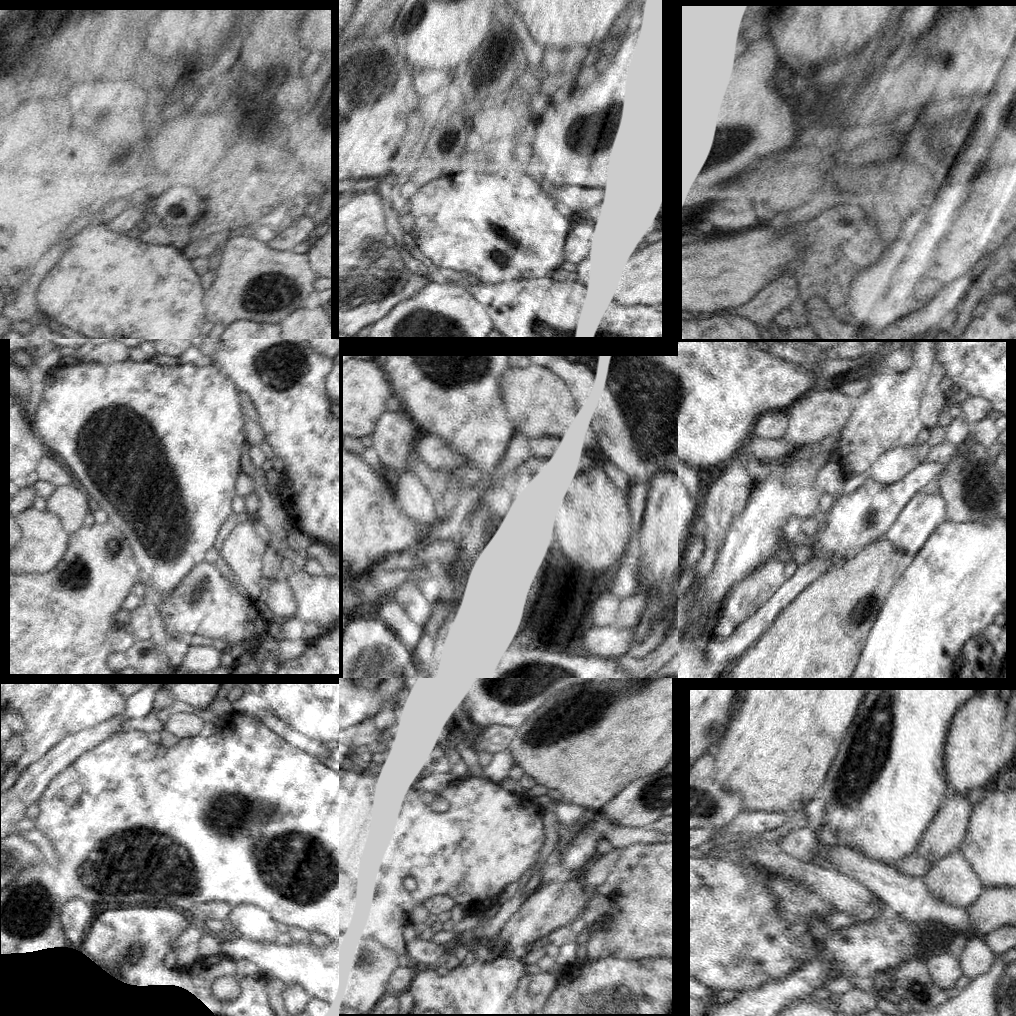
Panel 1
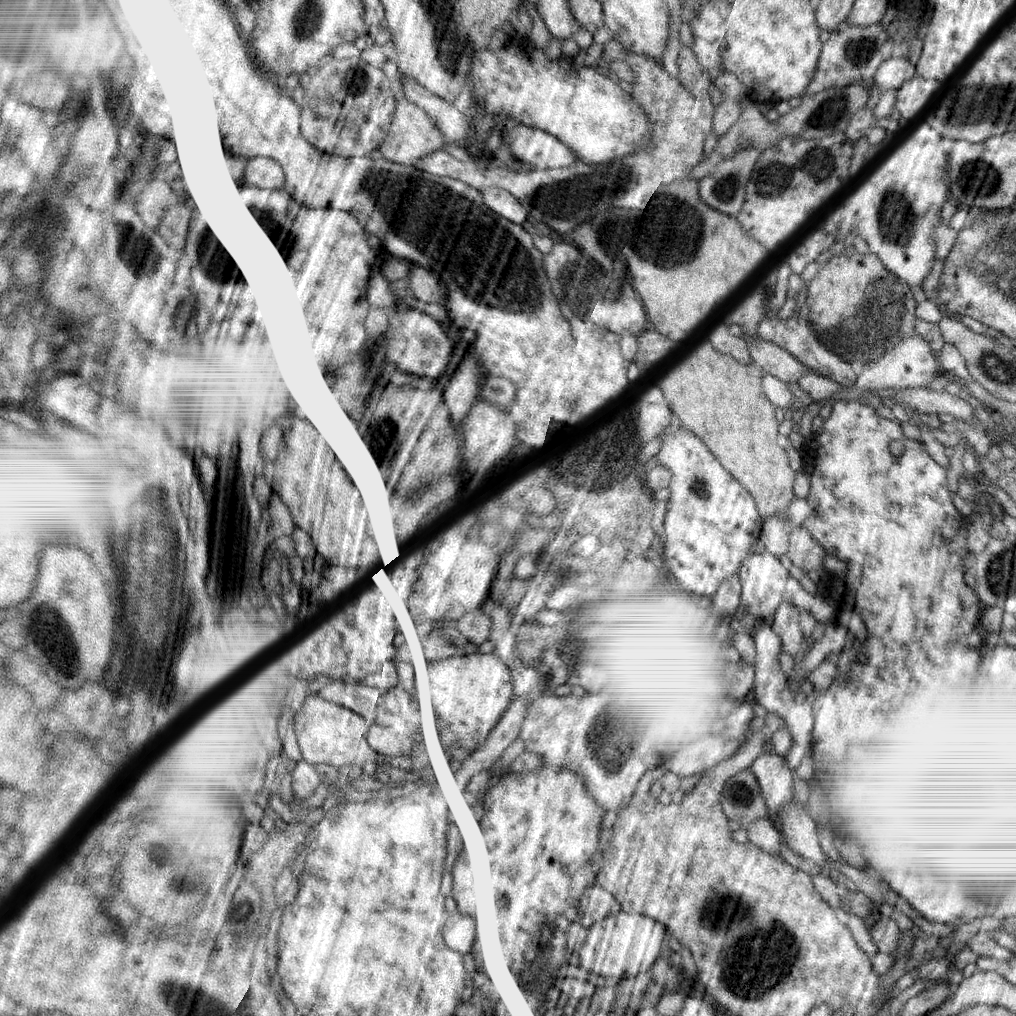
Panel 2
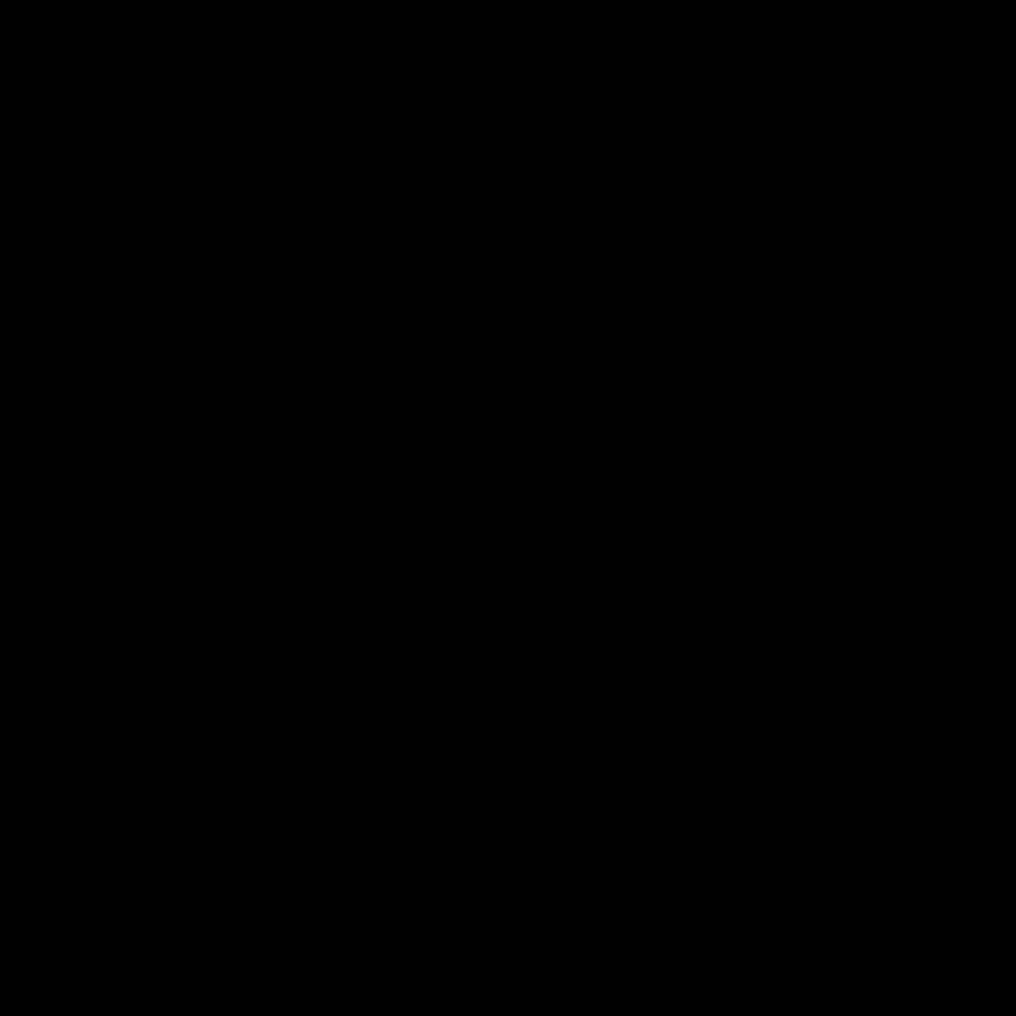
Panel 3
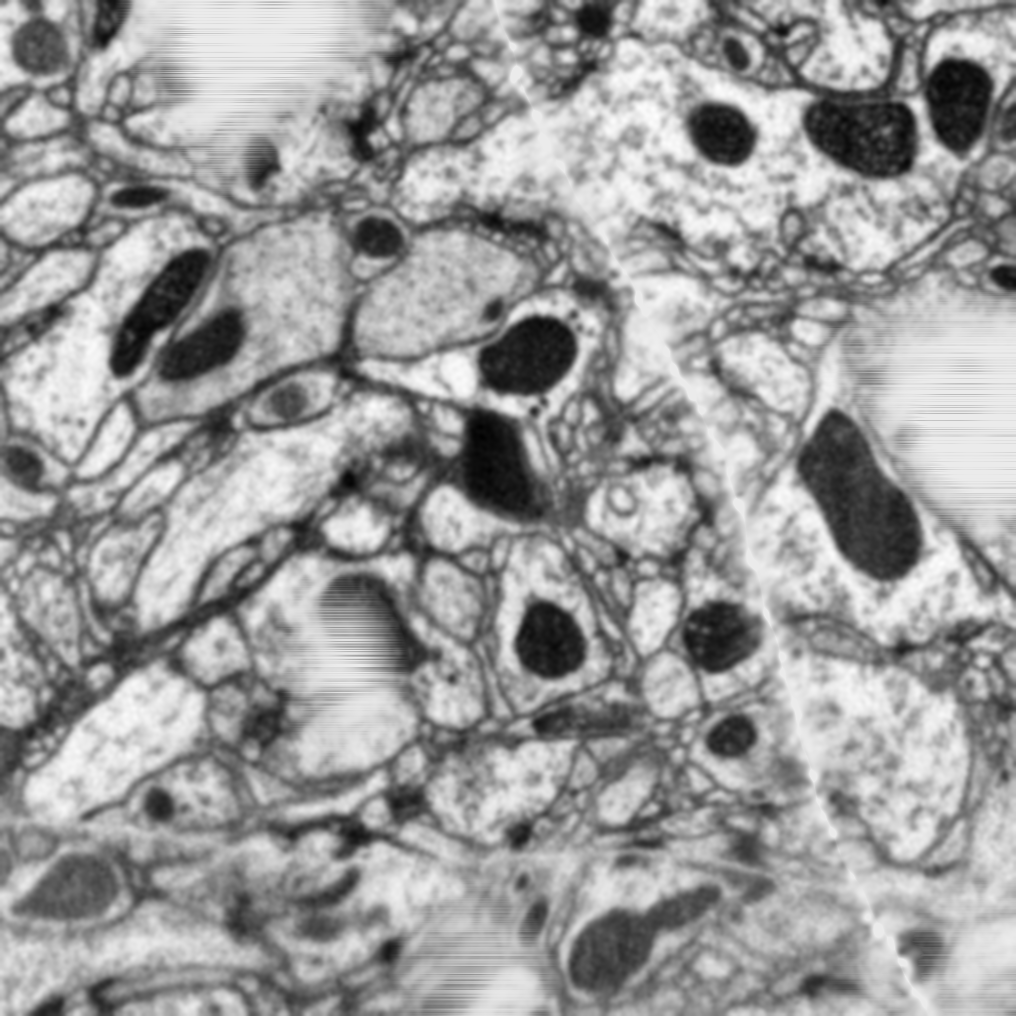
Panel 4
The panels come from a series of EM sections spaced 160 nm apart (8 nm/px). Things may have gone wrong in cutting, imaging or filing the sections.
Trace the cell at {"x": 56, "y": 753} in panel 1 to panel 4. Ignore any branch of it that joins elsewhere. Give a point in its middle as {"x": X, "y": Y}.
{"x": 996, "y": 170}

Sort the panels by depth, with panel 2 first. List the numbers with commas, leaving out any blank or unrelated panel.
2, 4, 1

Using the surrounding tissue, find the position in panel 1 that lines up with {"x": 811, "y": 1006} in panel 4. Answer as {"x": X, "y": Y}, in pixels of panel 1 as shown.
{"x": 197, "y": 68}

